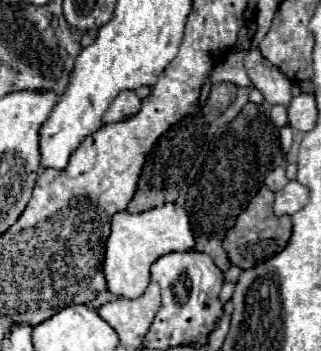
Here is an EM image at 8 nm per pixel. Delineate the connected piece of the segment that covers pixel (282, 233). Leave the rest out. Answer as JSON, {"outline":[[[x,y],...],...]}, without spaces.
{"outline":[[[262,185],[258,189],[258,193],[250,199],[248,207],[244,211],[240,211],[234,227],[226,231],[222,247],[226,249],[230,263],[240,267],[242,271],[268,261],[270,257],[274,257],[276,253],[280,253],[288,245],[288,239],[292,235],[290,215],[276,217],[272,211],[272,203],[274,203],[274,193],[266,185]]]}

